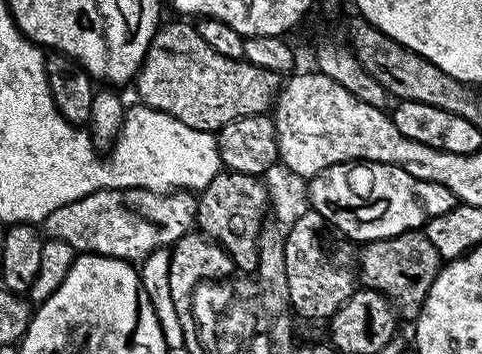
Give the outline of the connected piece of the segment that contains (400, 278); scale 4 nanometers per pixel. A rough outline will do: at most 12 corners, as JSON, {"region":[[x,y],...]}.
{"region":[[421,231],[368,241],[358,280],[414,322],[441,259]]}

